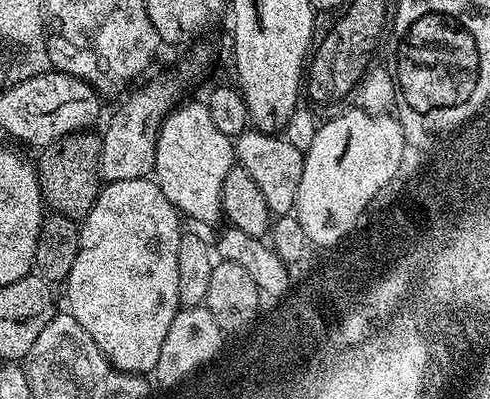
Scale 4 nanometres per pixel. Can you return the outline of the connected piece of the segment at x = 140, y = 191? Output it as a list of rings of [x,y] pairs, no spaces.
[[[150,177],[103,184],[92,211],[80,223],[76,263],[72,263],[72,271],[64,282],[66,301],[70,304],[68,312],[88,331],[110,364],[125,373],[149,375],[154,371],[168,327],[179,311],[180,271],[176,268],[176,251],[184,232],[181,223],[178,210],[164,199],[164,191]]]

